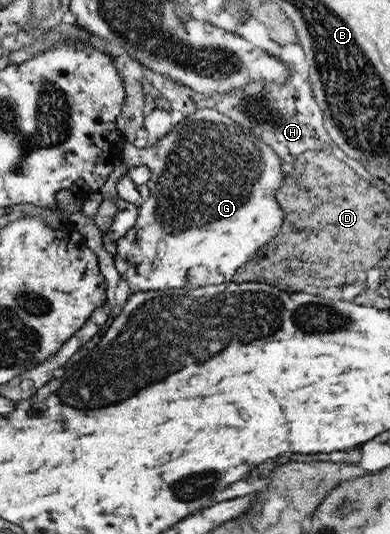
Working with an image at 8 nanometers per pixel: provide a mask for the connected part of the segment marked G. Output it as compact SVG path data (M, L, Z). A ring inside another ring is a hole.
M199 109L195 119L193 117L183 119L179 125L171 128L152 146L147 147L147 149L137 149L132 143L125 143L123 147L123 161L128 169L137 167L139 164L146 165L150 169L151 175L146 183L146 186L150 189L150 196L138 206L135 226L116 241L117 253L114 257L116 270L124 277L124 282L130 283L130 293L149 290L172 290L173 288L200 288L231 281L235 271L245 265L247 261L251 261L257 255L257 251L277 235L277 231L279 231L279 227L283 223L283 210L275 197L276 191L283 185L283 179L285 179L279 157L253 131L247 131L245 127L241 129L235 121L231 121L223 113L217 113L215 109Z

